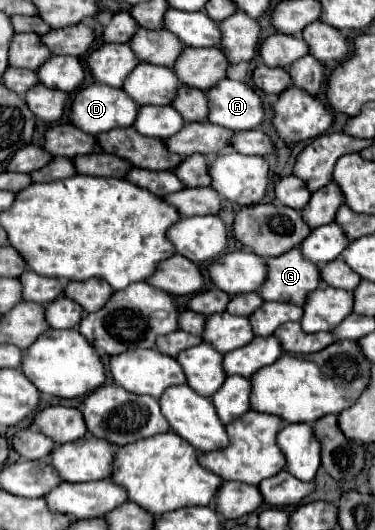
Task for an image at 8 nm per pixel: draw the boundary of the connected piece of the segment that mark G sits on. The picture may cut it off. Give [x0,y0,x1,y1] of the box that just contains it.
[258,247,322,305]

